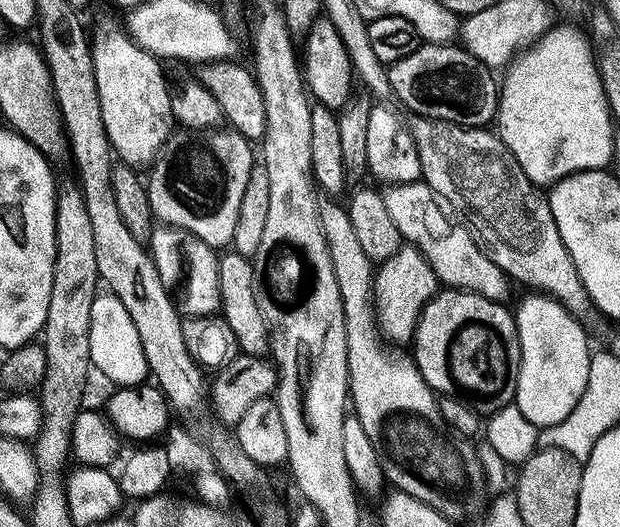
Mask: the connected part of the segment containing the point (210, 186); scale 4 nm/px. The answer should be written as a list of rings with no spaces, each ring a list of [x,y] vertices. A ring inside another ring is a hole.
[[[234,129],[224,130],[188,131],[169,138],[154,160],[152,176],[146,179],[153,216],[176,227],[172,229],[197,235],[213,249],[231,244],[246,177],[254,166],[253,144]]]

